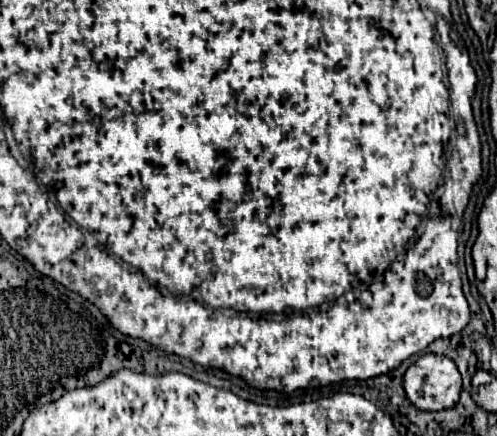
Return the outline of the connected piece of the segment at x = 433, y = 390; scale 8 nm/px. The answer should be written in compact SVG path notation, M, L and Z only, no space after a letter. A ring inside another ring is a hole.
M427 353L405 371L403 385L417 409L441 411L459 401L461 375L451 359Z

